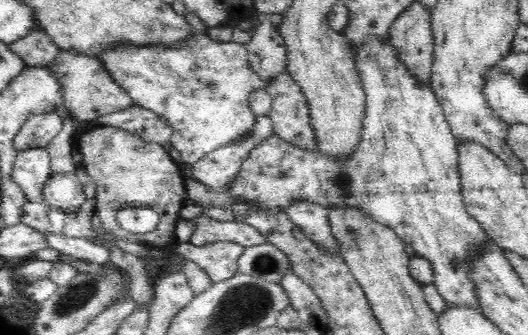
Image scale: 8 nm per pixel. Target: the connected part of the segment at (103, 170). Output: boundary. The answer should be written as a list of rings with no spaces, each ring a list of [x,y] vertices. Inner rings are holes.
[[[96,124],[79,132],[76,143],[82,152],[81,166],[96,185],[95,215],[102,222],[106,232],[118,239],[138,242],[153,248],[164,248],[172,243],[176,244],[175,229],[177,221],[180,219],[180,210],[188,202],[185,189],[186,180],[182,169],[168,154],[168,150],[164,148],[163,144],[144,141],[141,137],[120,128]],[[127,208],[152,209],[159,216],[156,229],[148,233],[131,233],[123,229],[122,224],[118,222],[118,213]]]

